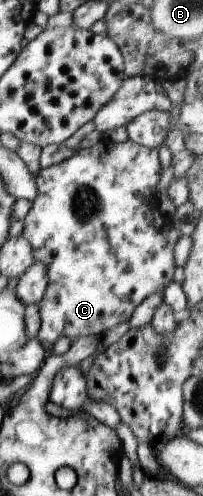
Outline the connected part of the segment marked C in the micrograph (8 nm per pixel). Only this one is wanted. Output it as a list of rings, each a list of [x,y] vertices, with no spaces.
[[[104,138],[90,148],[78,150],[71,158],[42,169],[38,176],[35,176],[38,196],[31,202],[32,206],[23,218],[21,235],[32,246],[35,262],[42,262],[46,266],[46,274],[48,274],[46,292],[38,303],[40,330],[37,339],[45,351],[52,348],[60,337],[68,337],[73,341],[80,336],[97,335],[101,337],[104,334],[109,334],[109,330],[112,330],[114,326],[129,322],[136,306],[141,304],[150,294],[162,292],[173,281],[174,269],[177,267],[174,258],[174,246],[182,234],[173,224],[172,216],[162,214],[160,211],[160,198],[157,197],[156,186],[163,170],[158,160],[158,151],[157,148],[144,148],[144,146],[132,142],[130,139],[122,143],[114,143]]]

